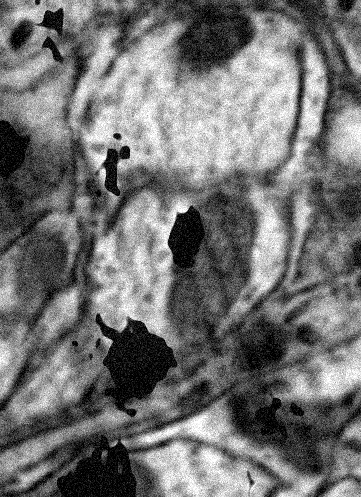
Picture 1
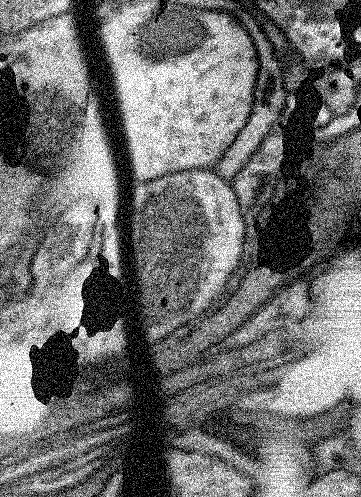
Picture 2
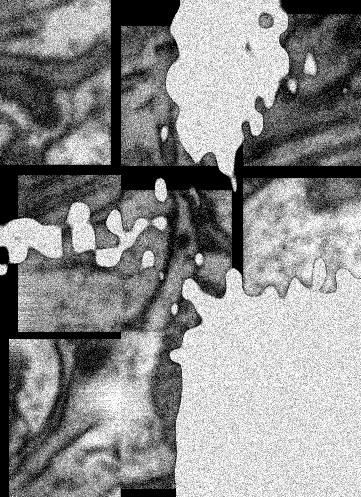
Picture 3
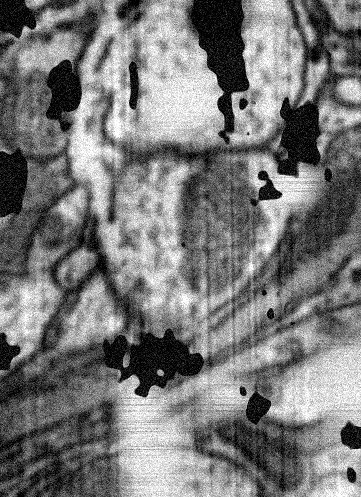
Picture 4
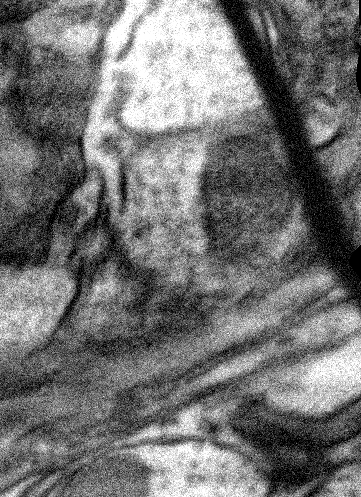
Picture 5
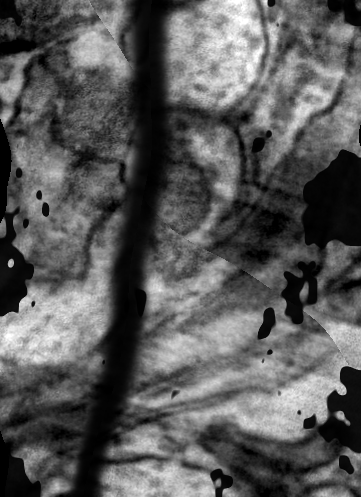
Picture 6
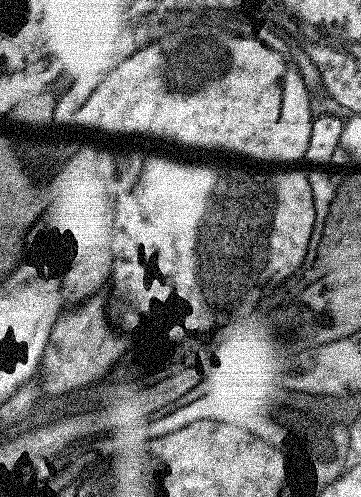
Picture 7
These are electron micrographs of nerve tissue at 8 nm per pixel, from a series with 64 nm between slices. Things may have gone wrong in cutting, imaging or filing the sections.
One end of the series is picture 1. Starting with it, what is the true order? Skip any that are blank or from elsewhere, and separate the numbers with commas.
1, 7, 3, 2, 4, 5, 6

